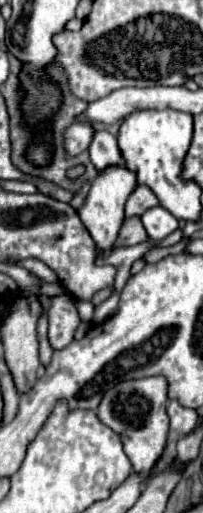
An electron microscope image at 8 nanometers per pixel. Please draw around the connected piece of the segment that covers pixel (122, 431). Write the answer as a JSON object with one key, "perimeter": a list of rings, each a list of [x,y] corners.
{"perimeter":[[[164,376],[122,380],[104,392],[102,402],[96,410],[100,422],[112,428],[120,436],[124,444],[124,452],[130,458],[134,472],[150,472],[164,450],[168,436],[168,422],[170,422],[166,414],[166,406],[168,406],[166,388],[168,388],[168,380]]]}

